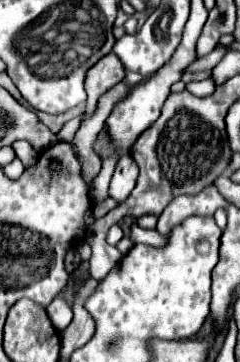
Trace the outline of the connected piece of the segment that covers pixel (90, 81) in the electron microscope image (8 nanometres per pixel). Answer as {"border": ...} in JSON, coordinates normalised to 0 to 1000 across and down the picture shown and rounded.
{"border":[[[454,146],[438,152],[404,180],[388,180],[363,202],[354,218],[354,246],[363,246],[363,307],[379,312],[396,301],[404,273],[446,257],[463,240],[504,229],[521,218],[521,185],[504,185],[504,163],[488,152]]]}

